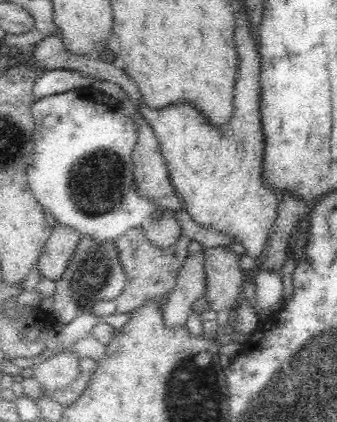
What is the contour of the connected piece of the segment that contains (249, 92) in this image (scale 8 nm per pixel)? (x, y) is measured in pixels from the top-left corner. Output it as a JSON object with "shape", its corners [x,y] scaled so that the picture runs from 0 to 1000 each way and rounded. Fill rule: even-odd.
{"shape":[[[712,38],[700,62],[700,118],[709,133],[706,194],[694,213],[694,261],[682,284],[650,306],[629,301],[611,277],[564,244],[534,244],[490,258],[448,258],[421,239],[401,194],[350,149],[220,130],[196,121],[184,92],[166,81],[142,81],[98,114],[83,147],[136,166],[208,164],[264,175],[270,185],[306,187],[350,199],[392,239],[404,265],[415,268],[469,329],[475,363],[493,382],[504,438],[516,457],[540,472],[558,514],[602,543],[641,545],[682,562],[712,581],[715,597],[757,616],[774,616],[801,545],[825,517],[828,467],[801,443],[777,434],[783,370],[783,315],[766,275],[772,261],[772,147],[774,137],[742,69],[739,45]]]}

